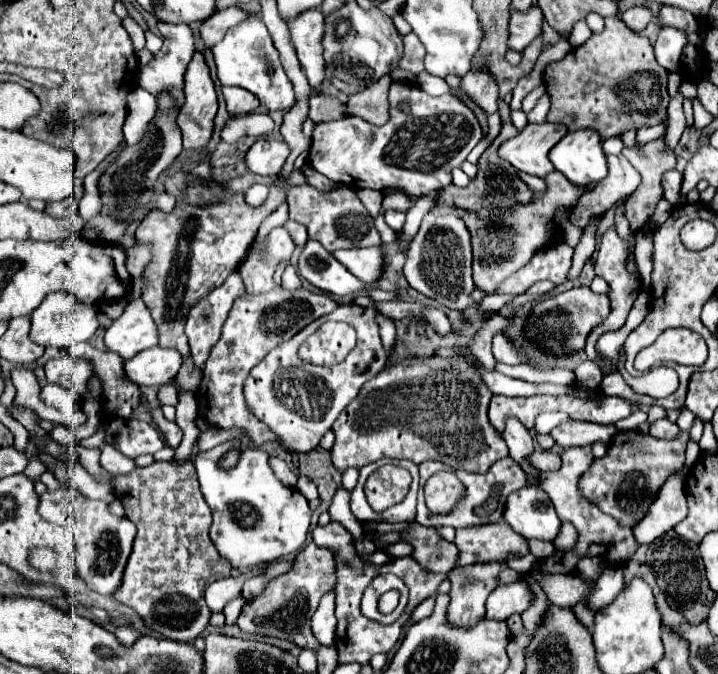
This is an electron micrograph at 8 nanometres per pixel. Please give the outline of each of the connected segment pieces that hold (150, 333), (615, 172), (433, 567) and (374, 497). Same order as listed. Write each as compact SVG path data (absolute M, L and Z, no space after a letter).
M141 299L131 301L125 307L125 313L113 321L105 333L105 345L109 351L119 353L125 361L139 351L157 345L155 321Z
M609 155L607 163L609 175L579 197L571 211L571 225L583 229L593 215L609 211L639 187L641 177L623 155Z
M411 523L401 533L403 539L415 549L413 559L417 559L425 569L433 573L445 573L457 567L459 549L455 547L455 543L447 543L445 539L441 539L435 529Z
M385 465L383 469L375 471L365 485L365 495L369 505L375 511L383 511L387 507L397 505L409 491L411 475L409 471L393 465Z

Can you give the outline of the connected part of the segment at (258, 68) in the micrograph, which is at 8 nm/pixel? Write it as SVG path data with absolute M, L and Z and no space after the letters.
M251 17L243 25L231 29L231 33L227 33L223 41L213 47L213 55L221 85L237 85L251 91L269 111L289 110L294 105L293 85L283 73L279 53L271 41L271 35L267 33L267 27L259 17Z

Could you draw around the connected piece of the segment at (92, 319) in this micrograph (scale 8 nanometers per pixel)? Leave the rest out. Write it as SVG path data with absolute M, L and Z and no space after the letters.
M55 291L49 297L43 299L43 303L31 313L31 339L43 347L57 347L57 349L69 349L71 345L77 345L81 341L89 341L99 327L97 313L93 307L83 305L77 301L75 295L65 291Z

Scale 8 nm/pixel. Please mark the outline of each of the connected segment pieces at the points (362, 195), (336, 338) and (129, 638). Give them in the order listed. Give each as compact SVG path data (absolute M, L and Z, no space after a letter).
M359 189L357 191L359 199L363 201L363 205L369 209L369 213L373 217L377 217L379 209L381 209L381 201L383 201L383 193L381 191L375 191L375 189Z
M323 323L299 349L303 361L311 365L337 365L355 347L355 331L347 323Z
M121 625L121 627L117 627L115 635L117 635L117 639L123 641L125 645L131 645L133 641L139 639L139 631L135 631L133 625Z

